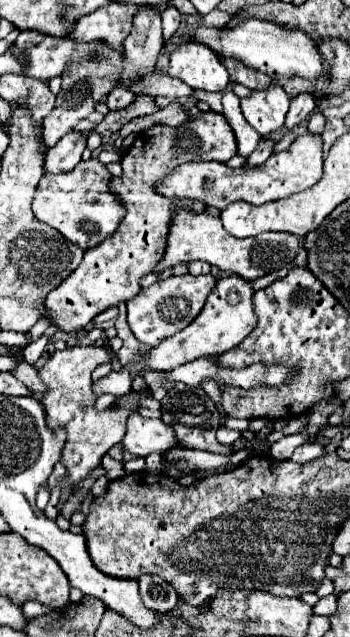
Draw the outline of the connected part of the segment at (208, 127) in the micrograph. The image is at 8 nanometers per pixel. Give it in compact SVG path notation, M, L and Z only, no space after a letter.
M206 111L196 119L190 119L178 127L154 125L140 133L122 157L120 165L124 169L122 177L110 181L112 193L124 199L126 217L118 231L102 241L98 247L84 253L78 269L50 291L46 297L46 317L62 333L74 333L84 329L98 313L116 307L122 301L130 301L140 293L140 279L148 275L154 265L162 259L166 249L166 233L170 229L172 211L176 207L186 207L188 201L166 199L154 193L154 183L166 177L174 167L194 161L194 159L218 159L226 161L236 155L236 137L224 115Z

